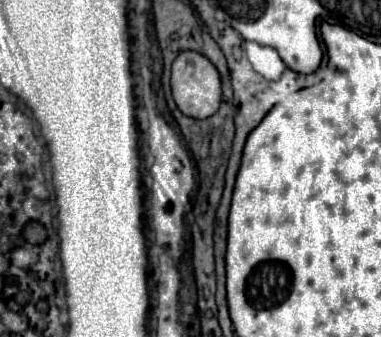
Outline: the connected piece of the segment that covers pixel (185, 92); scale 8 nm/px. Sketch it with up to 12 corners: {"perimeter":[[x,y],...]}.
{"perimeter":[[200,52],[172,64],[172,96],[190,118],[212,116],[220,74]]}

